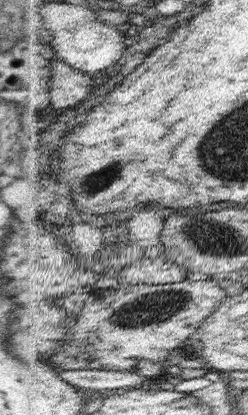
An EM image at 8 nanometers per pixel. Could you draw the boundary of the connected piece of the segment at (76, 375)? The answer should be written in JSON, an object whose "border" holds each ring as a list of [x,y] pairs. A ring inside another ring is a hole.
{"border":[[[80,369],[61,371],[61,376],[84,389],[133,389],[138,388],[147,377],[128,371],[110,371],[102,369]]]}

